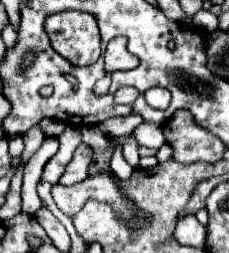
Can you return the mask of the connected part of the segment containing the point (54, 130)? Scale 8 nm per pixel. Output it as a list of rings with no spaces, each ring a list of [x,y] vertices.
[[[42,119],[42,123],[38,123],[44,131],[44,135],[60,135],[64,131],[64,123],[60,121],[54,121],[54,119]]]

